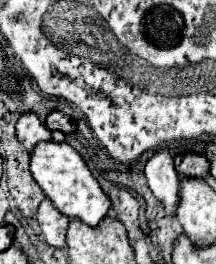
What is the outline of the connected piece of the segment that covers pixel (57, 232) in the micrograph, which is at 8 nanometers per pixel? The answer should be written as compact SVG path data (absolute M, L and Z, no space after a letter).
M48 198L42 200L40 208L38 208L38 214L36 214L36 220L40 224L40 230L42 230L42 238L50 244L50 246L56 246L56 248L62 248L66 242L64 242L64 234L66 234L66 228L68 228L68 222L70 218L64 216L62 212L58 212L54 208L54 204L50 204Z

